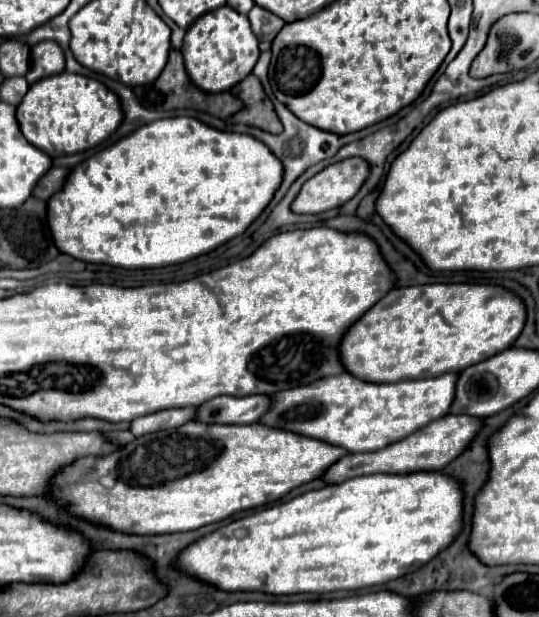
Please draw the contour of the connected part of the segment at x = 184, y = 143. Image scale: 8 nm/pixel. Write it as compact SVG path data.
M172 117L172 119L158 119L154 123L138 127L138 131L132 131L130 135L122 137L118 143L94 153L86 161L78 163L70 169L70 177L66 179L62 191L54 193L48 199L48 227L52 231L56 247L60 247L62 253L86 261L86 263L104 263L112 267L122 269L152 269L152 267L166 267L184 263L188 259L194 259L198 255L204 255L208 251L214 251L218 245L226 243L228 239L234 239L236 235L242 235L248 225L258 219L258 215L266 209L270 203L274 191L278 189L278 179L282 179L282 165L274 155L270 155L268 147L264 143L258 143L258 139L250 139L250 135L240 133L228 133L212 129L198 119L192 117Z

